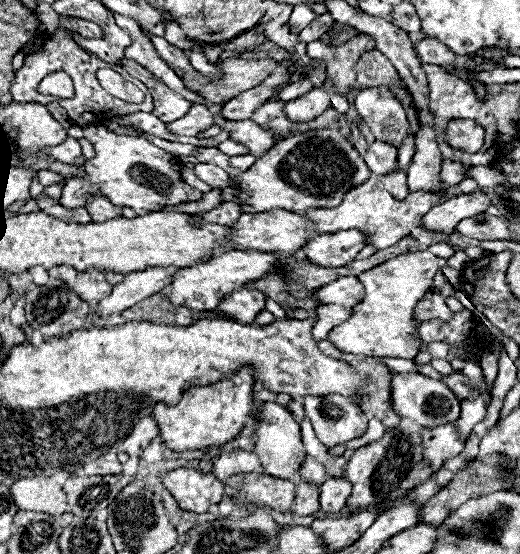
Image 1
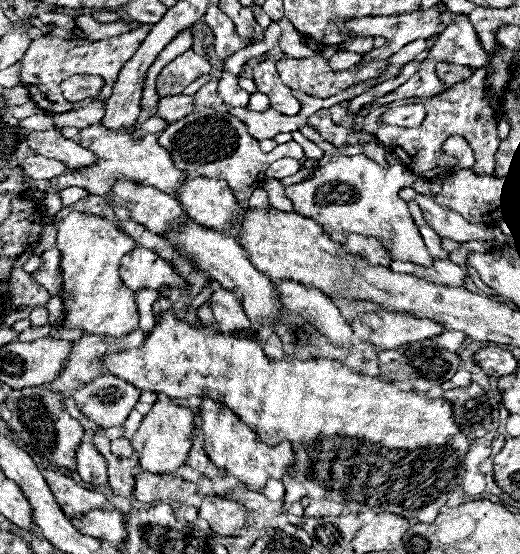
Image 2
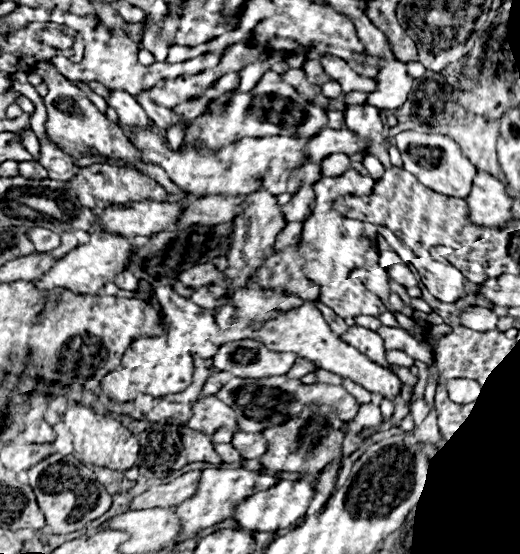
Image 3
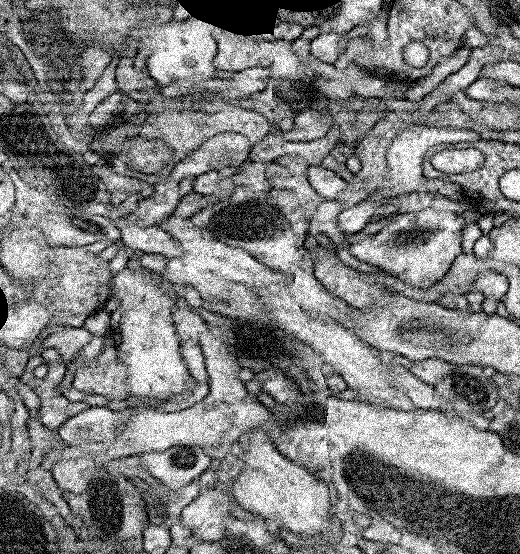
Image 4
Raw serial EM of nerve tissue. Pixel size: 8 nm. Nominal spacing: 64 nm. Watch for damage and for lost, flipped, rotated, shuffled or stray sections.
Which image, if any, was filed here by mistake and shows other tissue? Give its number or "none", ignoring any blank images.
none

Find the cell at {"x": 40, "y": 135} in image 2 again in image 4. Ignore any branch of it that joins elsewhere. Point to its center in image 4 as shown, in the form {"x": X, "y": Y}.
{"x": 150, "y": 240}

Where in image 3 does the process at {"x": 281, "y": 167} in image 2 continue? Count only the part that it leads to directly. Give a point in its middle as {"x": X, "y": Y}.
{"x": 129, "y": 111}

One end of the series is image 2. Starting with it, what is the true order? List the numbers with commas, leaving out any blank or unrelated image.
2, 1, 4, 3

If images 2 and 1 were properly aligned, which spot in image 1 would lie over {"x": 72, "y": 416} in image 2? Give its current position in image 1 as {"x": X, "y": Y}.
{"x": 362, "y": 446}

